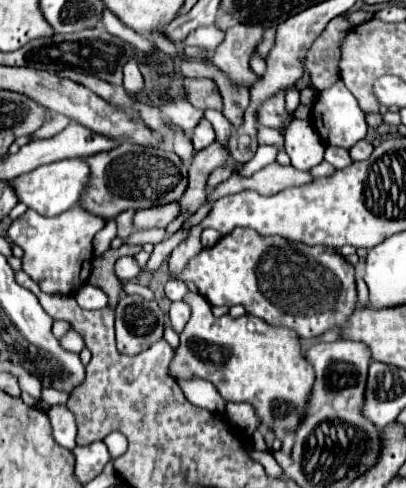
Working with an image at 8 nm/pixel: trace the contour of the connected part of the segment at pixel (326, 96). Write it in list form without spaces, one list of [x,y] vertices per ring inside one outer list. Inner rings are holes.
[[[340,79],[332,87],[316,93],[316,99],[312,103],[310,123],[326,145],[334,145],[334,147],[342,147],[342,149],[350,149],[352,145],[362,141],[368,130],[365,113],[362,113],[356,97],[346,89],[346,85]]]

